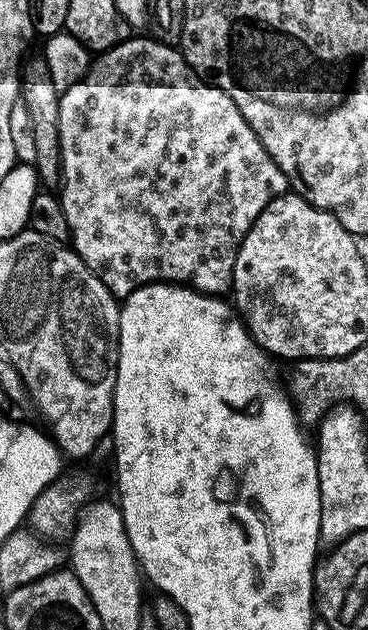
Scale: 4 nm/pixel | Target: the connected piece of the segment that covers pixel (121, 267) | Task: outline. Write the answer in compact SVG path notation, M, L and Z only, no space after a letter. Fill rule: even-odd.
M131 37L112 49L101 52L91 62L86 75L76 85L61 92L60 105L60 157L62 182L60 198L64 217L68 221L72 249L88 265L88 269L115 297L130 295L147 283L176 283L193 287L205 295L225 296L234 286L236 253L250 226L260 217L264 208L276 197L287 194L288 184L284 173L264 149L260 137L244 121L240 109L219 87L213 87L186 64L181 50L169 43L160 43L153 37Z

